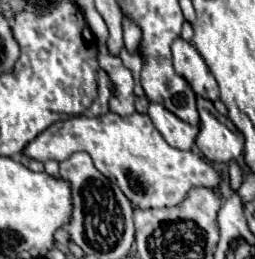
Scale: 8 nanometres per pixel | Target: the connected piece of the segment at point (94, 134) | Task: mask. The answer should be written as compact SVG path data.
M106 113L106 115L98 115L98 117L86 117L86 115L78 115L78 117L70 117L64 121L56 121L52 123L46 131L42 131L36 139L32 139L22 153L30 159L36 159L40 163L46 163L50 159L54 161L66 161L72 153L76 151L86 151L92 159L94 165L100 173L104 173L112 183L116 183L122 193L132 201L132 205L140 207L140 209L148 209L148 207L174 207L178 203L182 203L182 199L186 197L188 189L192 187L212 187L218 189L220 185L220 177L218 173L208 165L208 161L204 161L198 153L194 151L180 151L174 149L172 145L166 143L166 139L160 135L160 131L154 127L154 123L150 121L148 115L128 115L128 117L120 117L116 113Z

